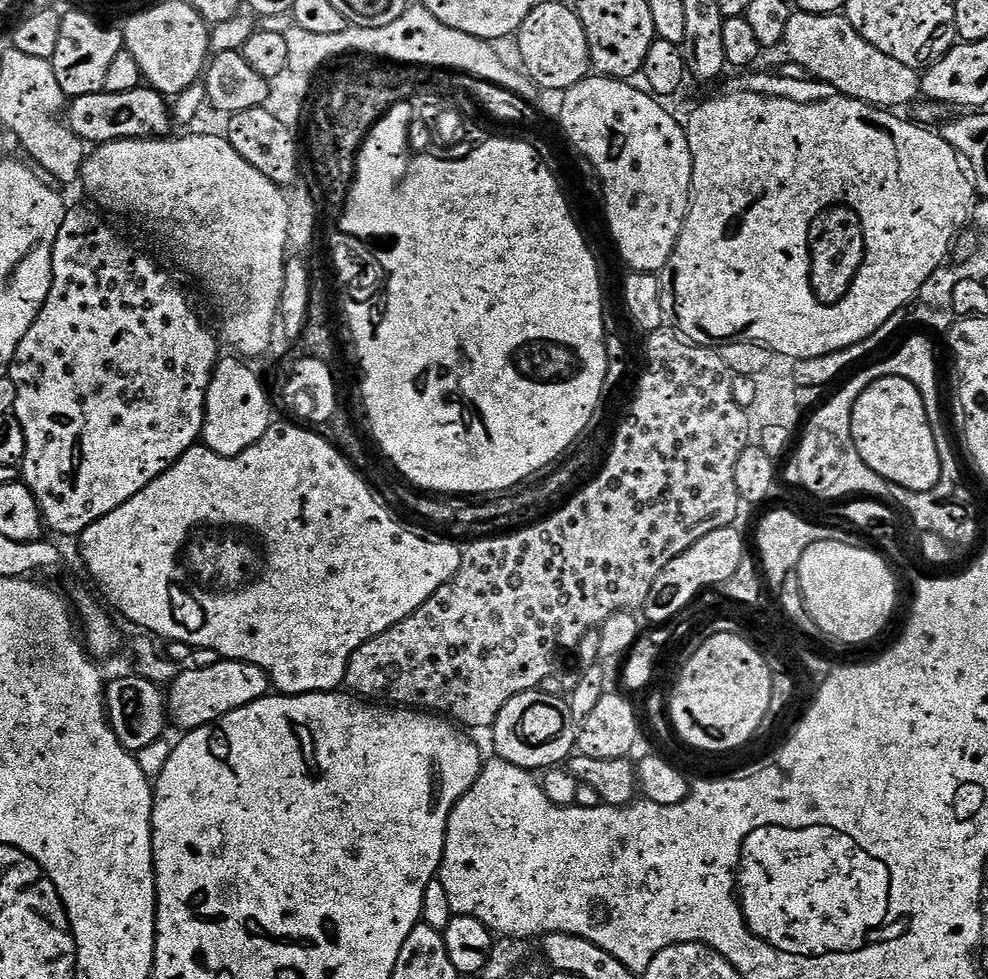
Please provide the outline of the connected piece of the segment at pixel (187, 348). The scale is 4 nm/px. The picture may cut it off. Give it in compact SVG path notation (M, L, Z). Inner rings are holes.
M69 207L64 214L62 230L58 230L58 242L54 242L52 255L52 285L50 294L26 338L18 342L18 350L12 359L10 375L18 390L15 415L25 431L26 450L22 463L23 483L29 490L44 515L45 525L64 536L79 537L80 533L90 527L98 518L118 510L134 494L146 490L154 478L158 478L173 464L189 452L201 439L204 430L204 407L208 397L208 384L212 381L212 372L216 369L217 337L196 317L194 309L188 305L184 292L151 260L140 252L135 252L108 224L99 224L88 212L80 208Z

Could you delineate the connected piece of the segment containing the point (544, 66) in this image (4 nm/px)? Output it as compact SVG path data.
M537 3L534 10L522 22L518 33L520 40L520 56L524 59L523 71L540 90L545 90L552 94L562 94L570 86L582 82L590 74L592 59L590 58L590 42L586 38L586 30L580 21L580 13L575 7L567 8L564 4L544 4Z

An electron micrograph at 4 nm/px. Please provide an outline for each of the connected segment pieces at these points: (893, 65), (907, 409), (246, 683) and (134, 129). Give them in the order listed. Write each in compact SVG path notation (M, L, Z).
M793 11L790 22L786 26L782 48L783 51L788 51L787 59L797 64L805 74L821 80L824 84L829 84L833 93L848 96L851 100L860 100L863 104L871 104L873 108L904 110L900 108L906 107L907 104L915 105L921 99L921 73L896 61L895 58L890 58L890 54L882 54L878 46L870 46L870 42L866 42L866 38L862 38L862 34L854 30L852 23L843 14L823 16L813 12Z
M881 376L854 402L852 437L862 462L905 492L929 492L940 481L942 448L932 433L928 412L922 394L909 380L897 376Z
M241 660L215 661L209 668L192 668L184 672L166 692L168 714L173 725L180 730L201 728L221 720L226 714L238 710L242 706L250 706L250 702L258 702L263 696L269 695L270 681L267 674L258 666Z
M147 86L126 90L126 94L86 94L75 97L66 108L66 124L74 134L92 146L111 140L150 140L169 135L170 108L165 97Z

